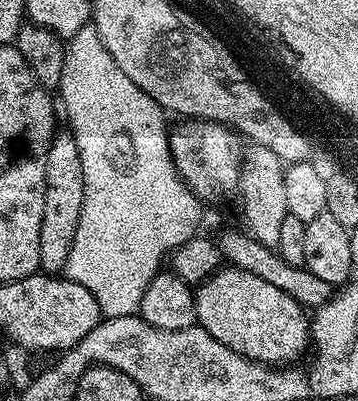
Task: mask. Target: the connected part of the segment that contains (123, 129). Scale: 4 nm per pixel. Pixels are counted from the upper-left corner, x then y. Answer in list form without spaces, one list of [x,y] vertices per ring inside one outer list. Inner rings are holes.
[[[93,24],[69,38],[64,59],[64,73],[56,90],[60,109],[66,112],[68,132],[80,147],[80,165],[84,167],[84,207],[80,211],[80,227],[72,239],[65,276],[88,287],[96,295],[96,303],[104,315],[134,315],[141,310],[148,283],[163,268],[161,257],[169,258],[188,239],[199,232],[203,202],[184,183],[176,171],[170,154],[167,114],[108,55],[108,47],[94,30]]]

